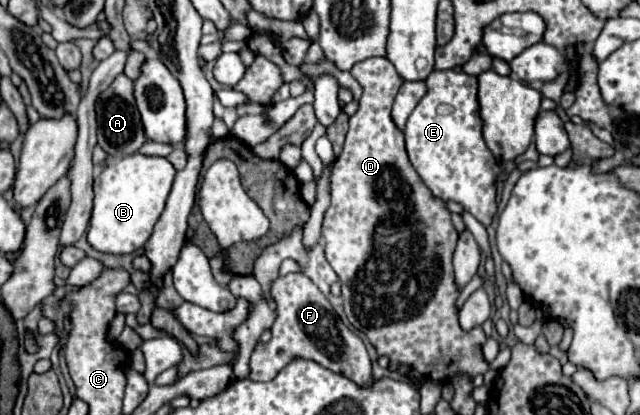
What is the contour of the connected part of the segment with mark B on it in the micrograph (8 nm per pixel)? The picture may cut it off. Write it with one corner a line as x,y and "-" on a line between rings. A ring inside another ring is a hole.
143,154
125,156
115,164
109,164
95,182
93,212
87,232
87,242
105,254
133,254
149,240
155,222
159,220
165,200
171,192
175,178
173,164
167,158
151,158

